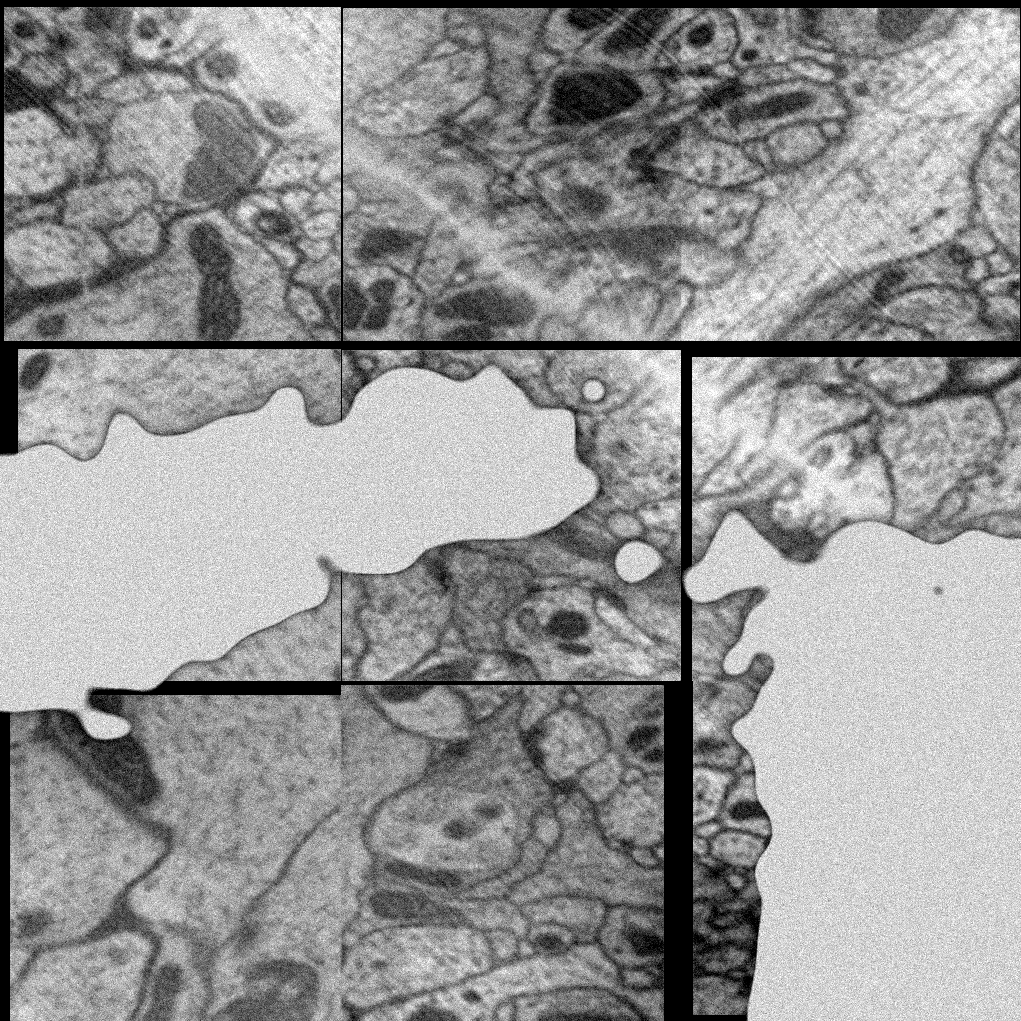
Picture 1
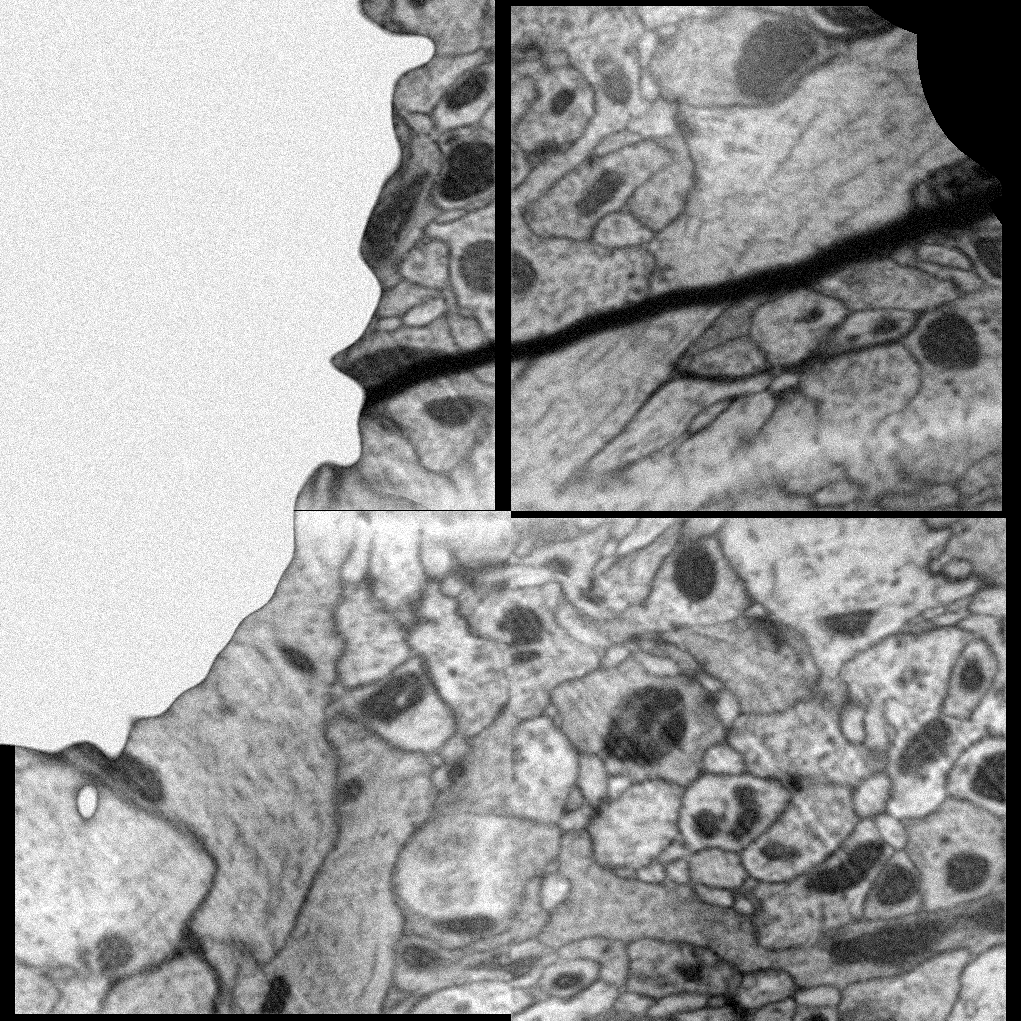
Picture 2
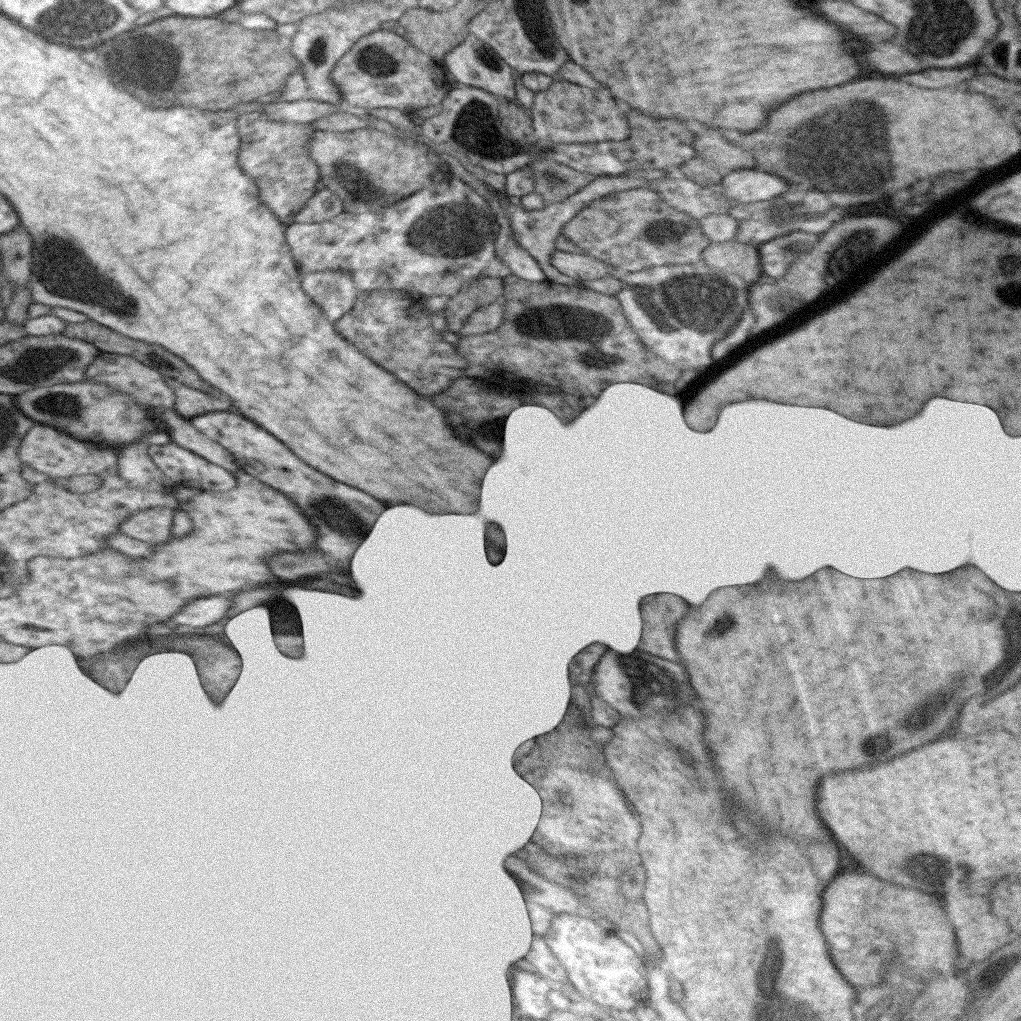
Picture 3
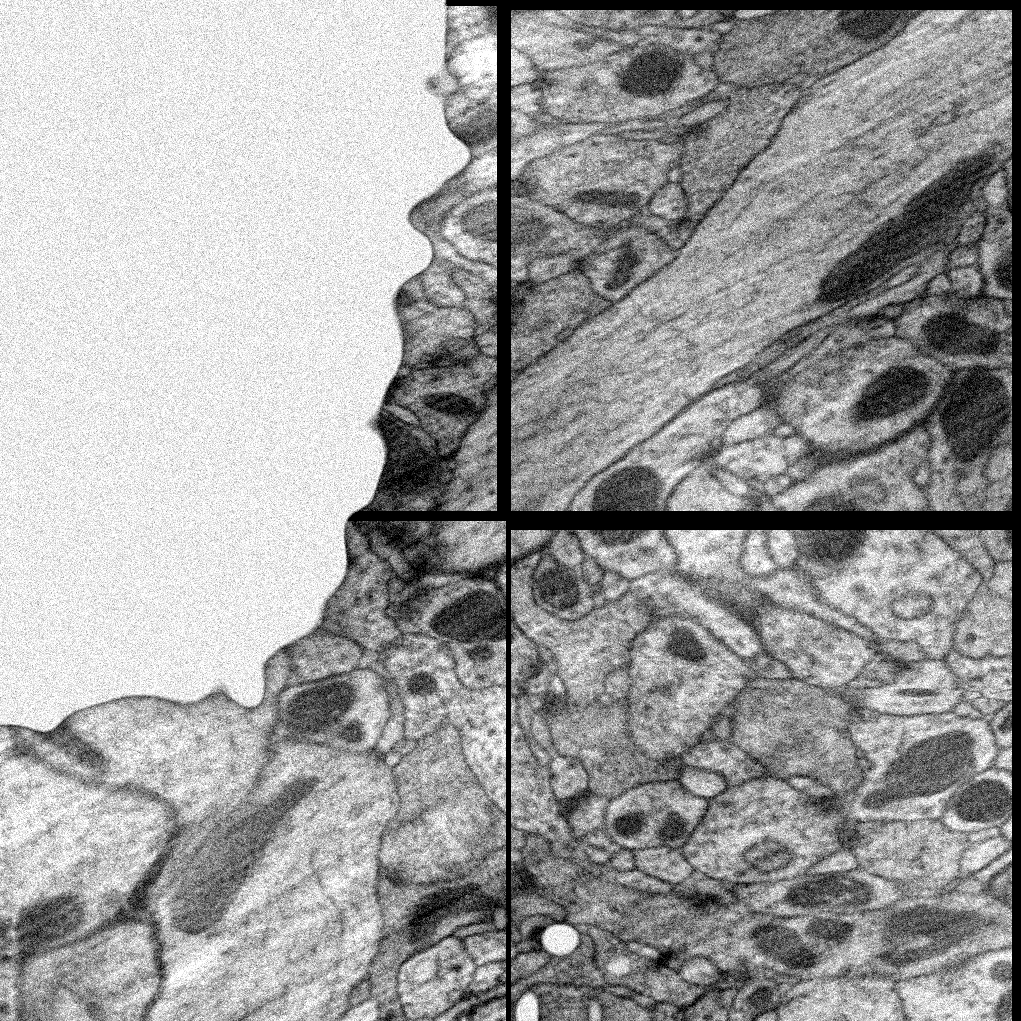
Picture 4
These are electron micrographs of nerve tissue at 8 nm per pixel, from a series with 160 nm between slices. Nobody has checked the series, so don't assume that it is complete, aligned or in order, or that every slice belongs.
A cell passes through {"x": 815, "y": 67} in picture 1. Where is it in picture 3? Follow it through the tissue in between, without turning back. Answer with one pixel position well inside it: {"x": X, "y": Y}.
{"x": 302, "y": 111}

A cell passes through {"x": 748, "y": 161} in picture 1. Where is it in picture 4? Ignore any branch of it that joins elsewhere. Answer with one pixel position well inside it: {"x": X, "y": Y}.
{"x": 670, "y": 205}

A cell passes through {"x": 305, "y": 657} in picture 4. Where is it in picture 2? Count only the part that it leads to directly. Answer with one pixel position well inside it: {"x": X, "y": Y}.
{"x": 379, "y": 645}

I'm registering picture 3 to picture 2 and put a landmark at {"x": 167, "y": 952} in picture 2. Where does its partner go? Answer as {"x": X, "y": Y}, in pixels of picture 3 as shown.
{"x": 876, "y": 877}

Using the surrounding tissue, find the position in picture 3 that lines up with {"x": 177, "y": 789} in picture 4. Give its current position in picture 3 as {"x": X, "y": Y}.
{"x": 806, "y": 761}

